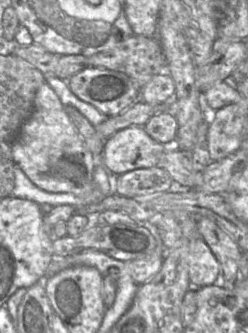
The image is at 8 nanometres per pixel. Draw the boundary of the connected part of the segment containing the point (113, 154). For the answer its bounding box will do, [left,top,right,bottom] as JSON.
[101,125,177,176]

